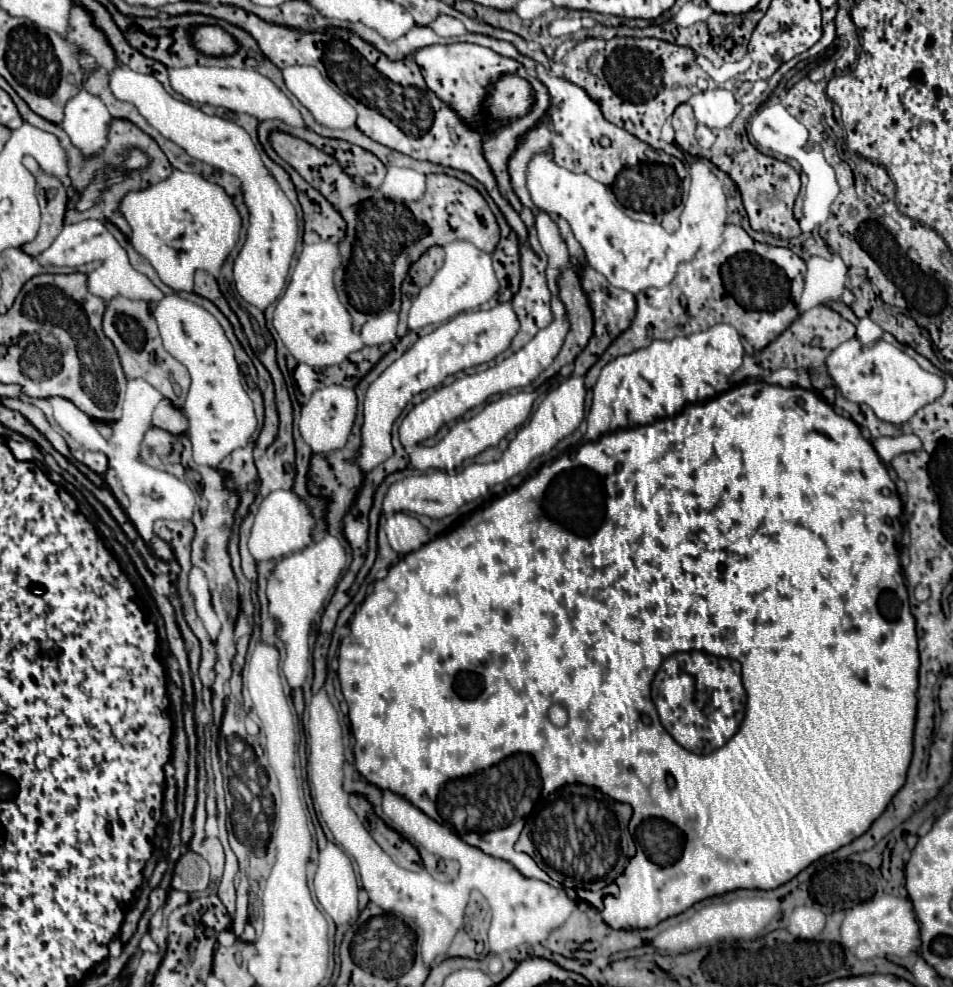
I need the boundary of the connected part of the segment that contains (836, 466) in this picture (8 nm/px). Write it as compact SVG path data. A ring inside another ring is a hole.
M765 381L743 383L703 405L691 405L689 415L681 413L673 419L659 419L653 425L619 429L617 433L603 435L597 441L583 443L575 455L563 453L553 463L541 467L539 475L523 481L523 487L519 485L515 491L475 511L449 535L441 535L425 543L421 549L407 553L397 561L397 565L389 569L385 579L375 583L375 591L363 601L361 609L355 611L349 623L351 633L343 637L339 647L337 669L357 741L353 749L355 767L363 779L381 789L403 795L437 823L443 821L441 825L449 829L455 825L453 831L457 831L457 835L461 833L459 837L469 845L475 845L493 857L511 861L525 877L547 883L551 883L551 877L541 871L541 867L527 853L517 853L513 849L525 825L525 817L519 807L533 807L531 791L541 791L543 783L543 795L549 795L563 785L583 783L601 789L615 801L629 803L633 807L629 831L643 849L637 847L629 867L617 879L619 895L605 899L601 917L613 929L655 927L667 917L683 913L697 901L735 889L775 889L791 881L799 871L809 867L819 857L833 853L849 841L861 837L905 783L913 751L917 713L917 695L913 697L913 693L917 693L919 685L917 669L920 659L915 619L909 611L909 597L899 560L900 541L904 533L900 521L902 511L903 503L897 493L897 485L889 477L887 467L879 461L871 441L861 435L859 425L835 413L833 407L827 405L815 391L803 387L781 387L769 385ZM681 651L705 651L709 655L735 659L741 663L741 677L747 693L743 723L723 747L711 751L709 755L697 755L683 749L667 733L667 729L663 729L651 699L651 681L655 679L661 663L669 655ZM829 679L839 679L833 683L835 689L839 689L839 697L843 697L843 701L851 701L851 709L855 709L855 717L859 717L859 729L863 729L863 737L859 737L859 753L851 749L851 739L843 741L843 733L827 733L827 729L819 733L819 713L815 713L815 685L827 683ZM555 703L565 707L569 713L569 721L563 727L555 727L547 719L547 711ZM667 773L675 777L675 787L667 785ZM707 781L707 813L701 813L701 817L691 825L691 817L679 809L679 797L691 797L695 791L707 793ZM803 809L807 809L807 845L803 845L801 861L799 841L795 841L791 833L779 833L779 825L799 825L801 829ZM651 817L669 819L673 823L671 837L683 837L683 855L677 863L653 863L663 863L663 837L655 837L655 829L659 829L659 825L649 825L651 821L644 821ZM475 825L481 825L481 829L485 827L485 831L491 827L501 828L486 833L463 833Z

